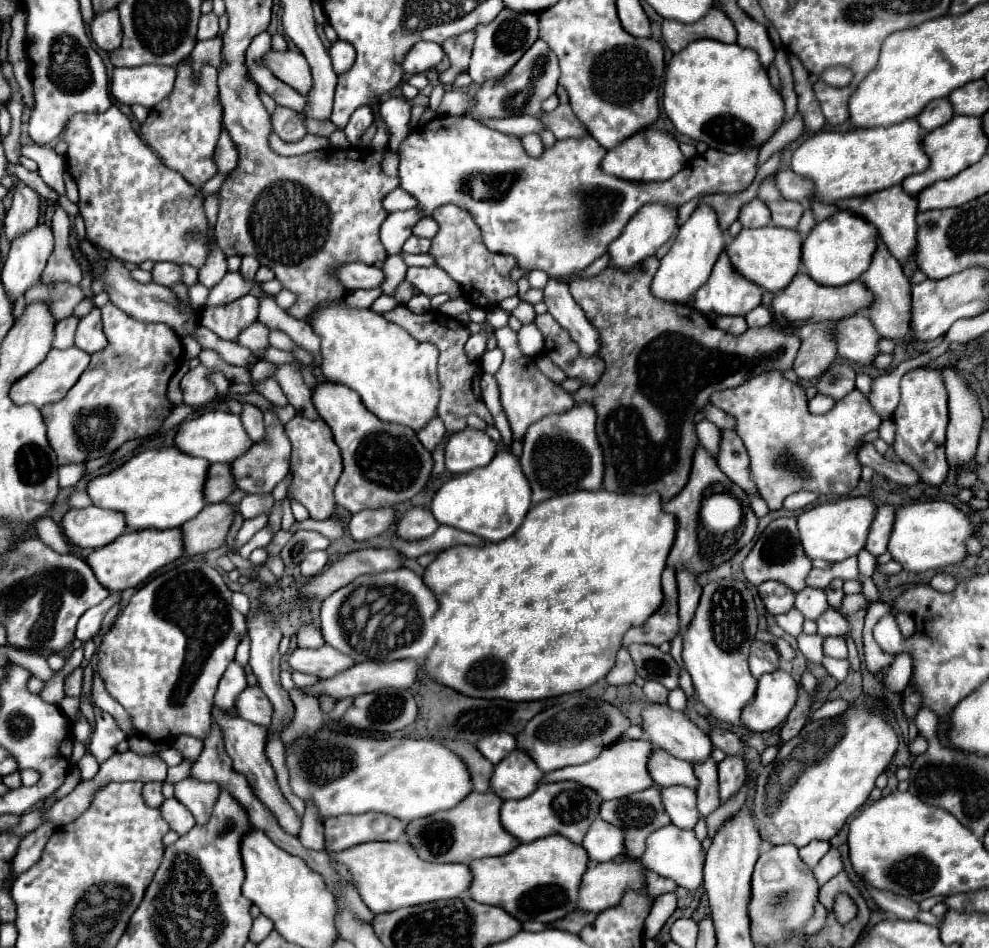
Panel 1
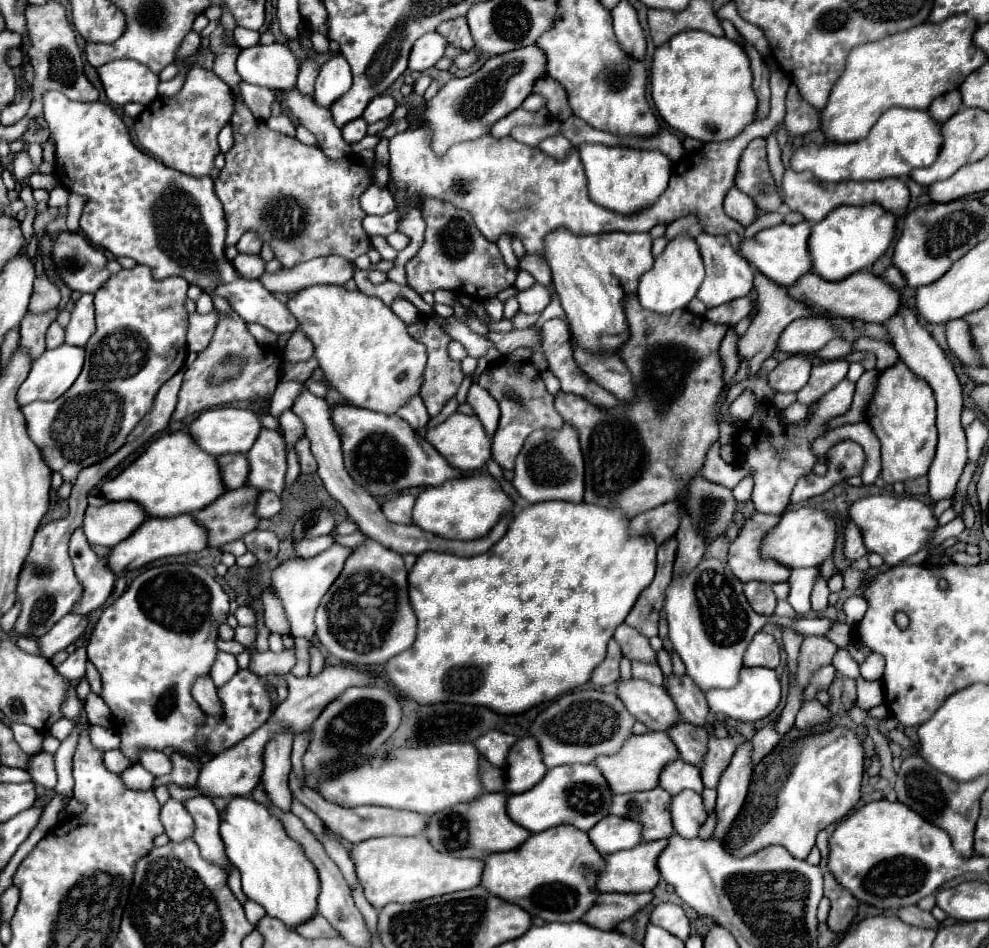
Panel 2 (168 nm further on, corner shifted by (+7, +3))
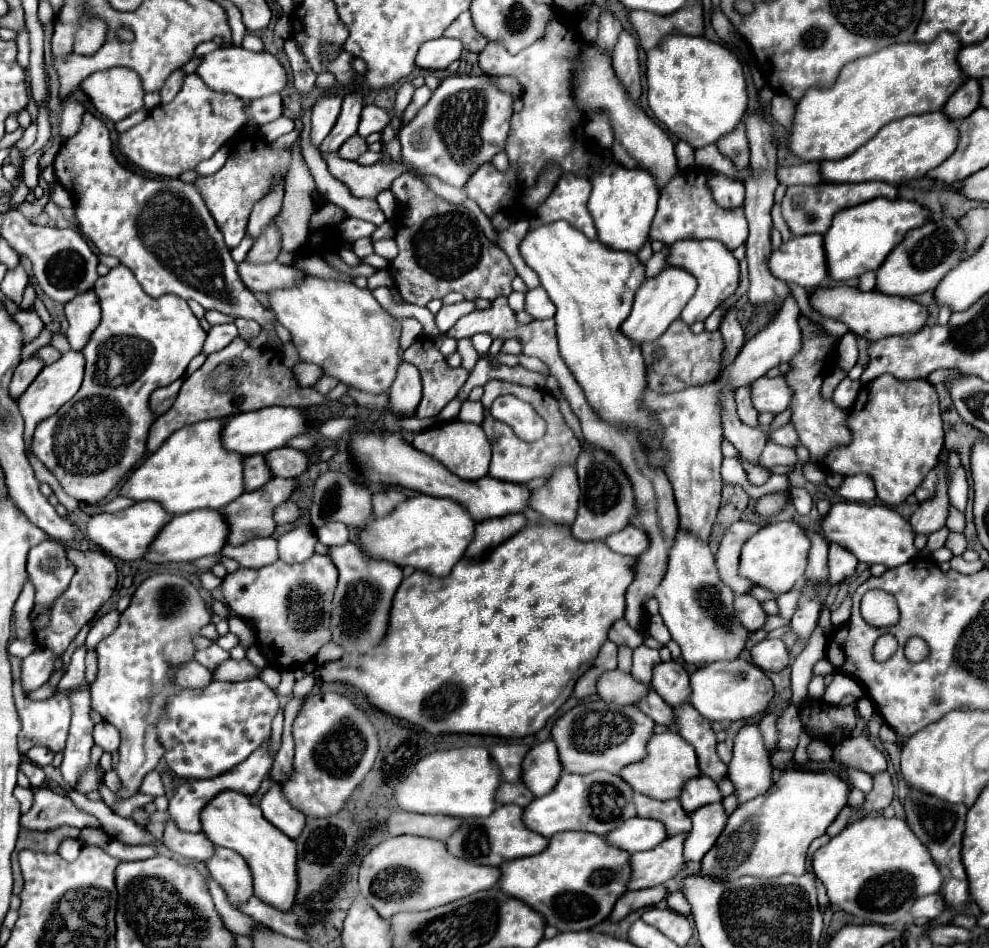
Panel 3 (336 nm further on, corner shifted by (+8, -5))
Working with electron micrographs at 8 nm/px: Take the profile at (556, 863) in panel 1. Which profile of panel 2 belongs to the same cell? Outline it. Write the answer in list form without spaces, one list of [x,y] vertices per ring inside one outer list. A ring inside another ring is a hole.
[[[557,825],[531,835],[513,851],[491,853],[485,857],[481,887],[495,897],[533,913],[533,917],[569,923],[579,921],[579,917],[593,905],[597,897],[593,885],[601,869],[603,857],[593,849],[587,833],[571,825]]]

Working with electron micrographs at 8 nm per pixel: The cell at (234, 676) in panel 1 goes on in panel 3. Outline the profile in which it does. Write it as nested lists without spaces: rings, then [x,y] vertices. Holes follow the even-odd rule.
[[[212,641],[212,645],[210,645],[210,647],[206,647],[206,649],[202,649],[202,651],[196,651],[196,653],[194,653],[194,659],[196,659],[198,663],[202,663],[204,667],[208,667],[210,671],[212,671],[218,663],[222,663],[226,657],[230,657],[230,655],[228,655],[228,651],[224,651],[222,647],[218,647],[218,645],[216,645],[216,641]]]

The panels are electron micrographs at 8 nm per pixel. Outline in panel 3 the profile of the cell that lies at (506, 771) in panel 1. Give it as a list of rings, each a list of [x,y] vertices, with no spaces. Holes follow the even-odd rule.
[[[552,739],[538,743],[528,751],[522,763],[522,769],[524,769],[522,781],[536,797],[550,793],[562,775],[562,765],[556,749],[558,747]]]

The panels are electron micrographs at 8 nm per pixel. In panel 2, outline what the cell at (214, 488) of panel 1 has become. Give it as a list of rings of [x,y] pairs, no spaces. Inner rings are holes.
[[[229,453],[219,457],[219,469],[225,489],[239,489],[247,481],[249,473],[249,461],[241,453]]]

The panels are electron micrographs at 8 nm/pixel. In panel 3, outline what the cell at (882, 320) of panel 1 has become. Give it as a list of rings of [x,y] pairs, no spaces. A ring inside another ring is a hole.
[[[946,461],[942,463],[938,477],[940,477],[940,481],[938,481],[936,497],[920,503],[918,509],[910,517],[910,525],[916,535],[930,535],[930,533],[942,529],[946,523],[946,515],[948,515],[948,507],[950,507],[950,499],[946,495],[946,491],[948,491]]]

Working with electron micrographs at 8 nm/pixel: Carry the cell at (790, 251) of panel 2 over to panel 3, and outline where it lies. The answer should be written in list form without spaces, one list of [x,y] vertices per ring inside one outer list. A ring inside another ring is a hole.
[[[802,235],[792,237],[782,243],[780,249],[772,251],[770,271],[786,281],[796,283],[804,289],[818,287],[828,277],[824,237],[822,235]]]

